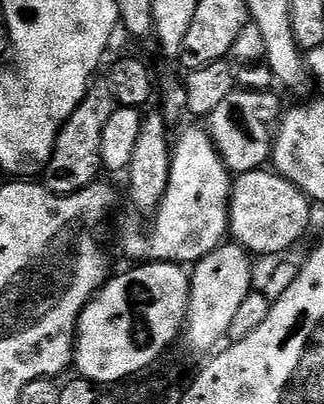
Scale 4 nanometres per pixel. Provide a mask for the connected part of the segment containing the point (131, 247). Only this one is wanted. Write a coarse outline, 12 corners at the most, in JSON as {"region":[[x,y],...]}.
{"region":[[202,127],[174,141],[167,193],[131,262],[194,266],[228,235],[232,173]]}

